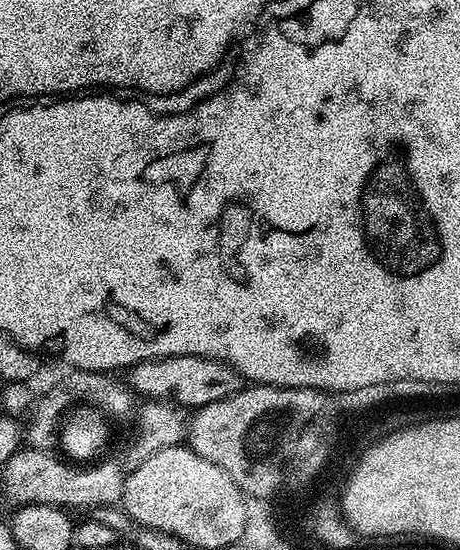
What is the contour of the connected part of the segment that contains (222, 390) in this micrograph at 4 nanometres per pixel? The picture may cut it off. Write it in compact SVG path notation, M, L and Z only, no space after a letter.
M172 355L162 359L148 359L134 363L127 371L127 382L131 390L138 396L149 401L168 401L177 404L178 407L196 409L203 405L211 405L211 401L223 401L223 397L231 397L239 393L243 386L241 373L230 363L224 363L218 359L207 357L195 357L194 355Z

